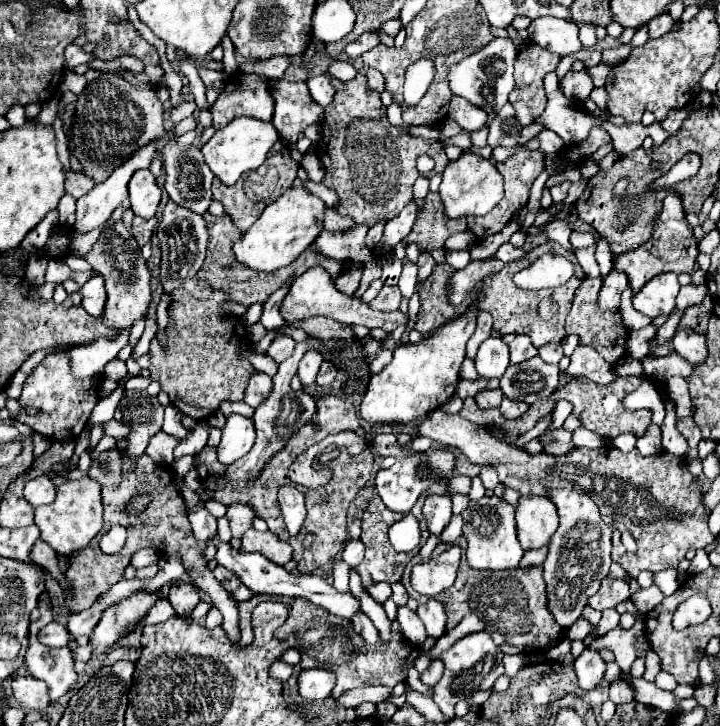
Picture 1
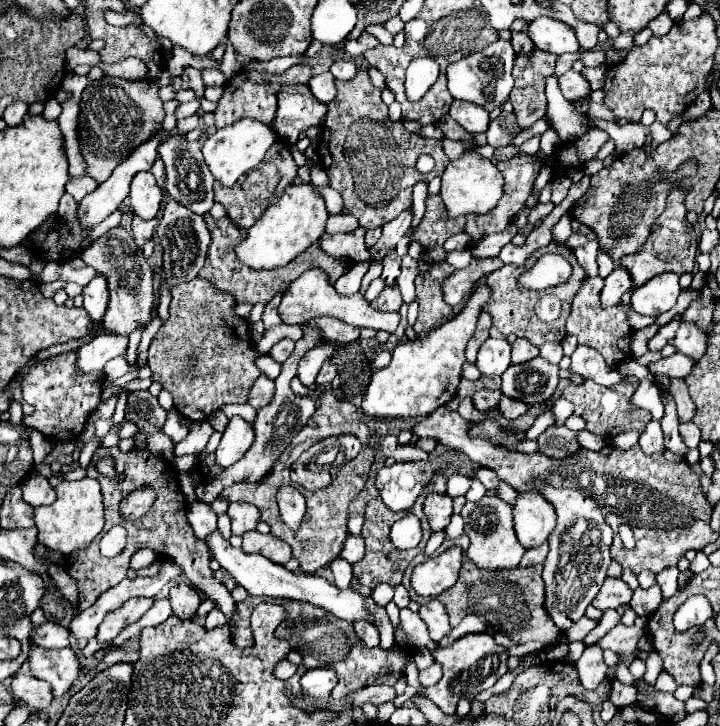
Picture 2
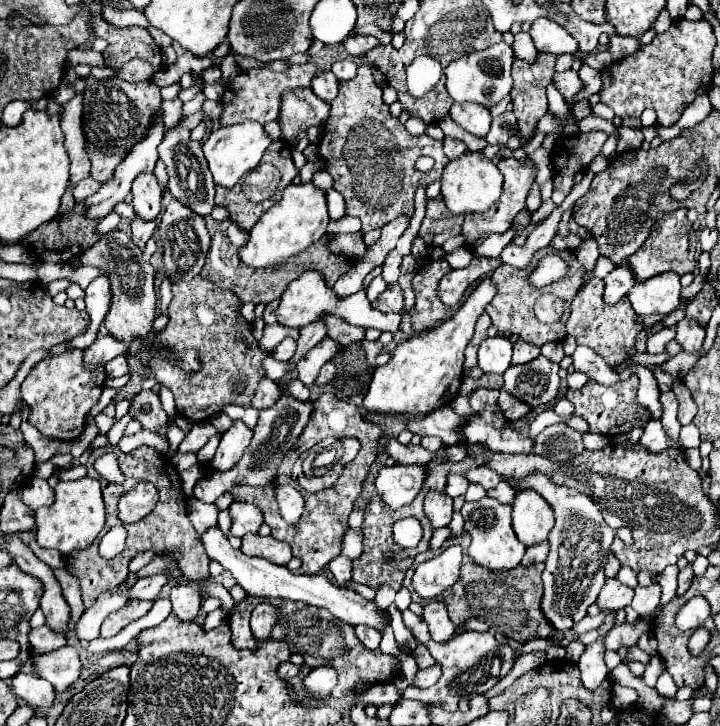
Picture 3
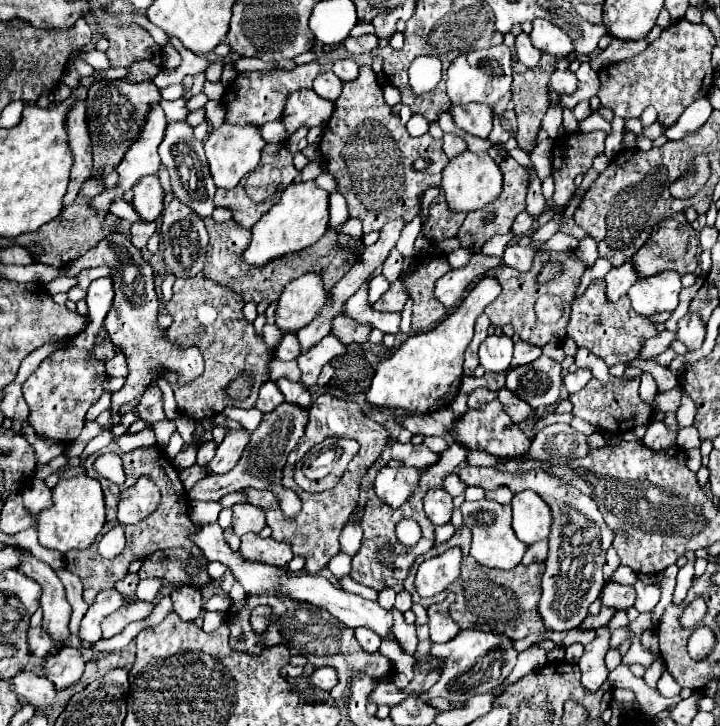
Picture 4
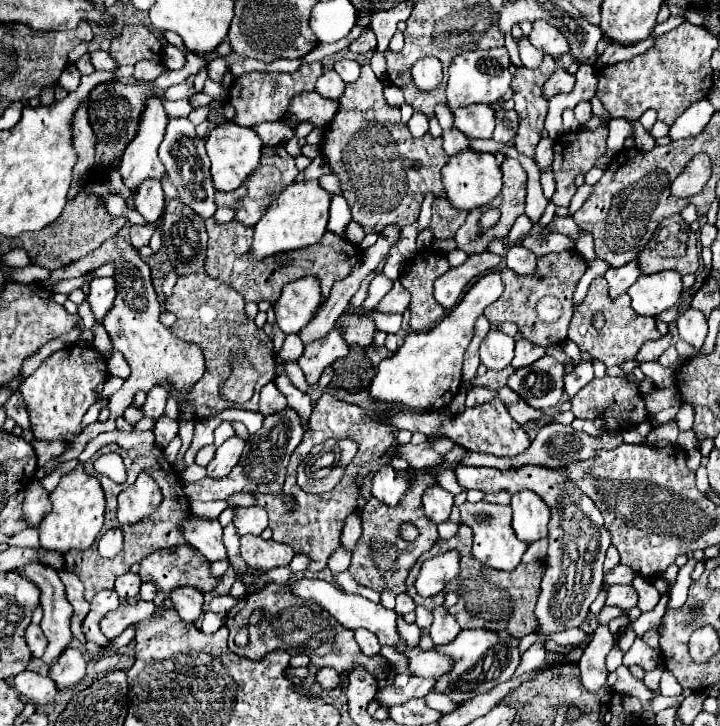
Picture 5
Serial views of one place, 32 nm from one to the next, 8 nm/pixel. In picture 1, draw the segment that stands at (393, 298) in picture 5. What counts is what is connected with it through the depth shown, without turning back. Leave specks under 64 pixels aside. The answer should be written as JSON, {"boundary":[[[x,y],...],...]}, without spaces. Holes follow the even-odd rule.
{"boundary":[[[384,286],[380,290],[380,294],[370,302],[370,308],[382,310],[382,312],[392,312],[392,310],[398,310],[400,300],[402,300],[402,296],[400,296],[398,286]]]}

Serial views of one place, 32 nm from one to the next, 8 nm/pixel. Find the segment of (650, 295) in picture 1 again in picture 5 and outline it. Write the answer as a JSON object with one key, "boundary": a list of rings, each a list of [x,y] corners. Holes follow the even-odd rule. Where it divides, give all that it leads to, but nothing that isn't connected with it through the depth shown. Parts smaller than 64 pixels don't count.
{"boundary":[[[664,270],[656,274],[640,274],[640,278],[628,288],[632,308],[642,316],[658,316],[672,308],[682,292],[682,276],[676,270]]]}

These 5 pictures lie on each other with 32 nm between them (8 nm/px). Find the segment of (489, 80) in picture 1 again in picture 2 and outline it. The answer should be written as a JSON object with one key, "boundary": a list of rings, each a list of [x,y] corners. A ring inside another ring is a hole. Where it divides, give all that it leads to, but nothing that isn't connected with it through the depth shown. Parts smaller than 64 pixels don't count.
{"boundary":[[[498,40],[480,52],[474,52],[466,58],[460,58],[458,62],[448,64],[448,68],[446,68],[448,92],[456,100],[474,102],[478,106],[484,106],[488,112],[494,110],[496,106],[500,106],[502,102],[508,100],[508,94],[514,86],[514,80],[512,80],[514,58],[516,58],[516,52],[514,52],[512,44],[506,40]]]}

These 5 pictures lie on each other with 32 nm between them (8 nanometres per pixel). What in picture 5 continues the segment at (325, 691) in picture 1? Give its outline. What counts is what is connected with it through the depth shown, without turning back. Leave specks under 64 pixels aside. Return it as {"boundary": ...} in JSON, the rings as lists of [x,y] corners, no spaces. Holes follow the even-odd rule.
{"boundary":[[[322,668],[322,670],[318,672],[316,680],[318,680],[318,684],[324,686],[324,688],[336,688],[336,686],[340,684],[340,676],[338,676],[338,672],[334,672],[332,668]]]}

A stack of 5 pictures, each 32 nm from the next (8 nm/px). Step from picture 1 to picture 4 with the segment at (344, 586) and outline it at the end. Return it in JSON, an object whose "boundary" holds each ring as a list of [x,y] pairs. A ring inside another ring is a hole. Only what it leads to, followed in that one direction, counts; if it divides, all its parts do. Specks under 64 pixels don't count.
{"boundary":[[[340,552],[336,558],[330,560],[328,568],[330,568],[330,572],[332,572],[332,574],[339,580],[342,576],[346,576],[346,574],[350,573],[351,560],[352,558],[348,556],[348,554]]]}

